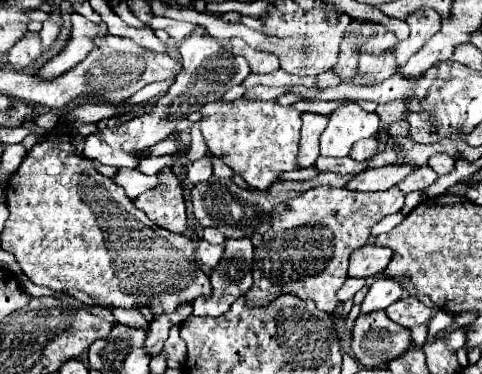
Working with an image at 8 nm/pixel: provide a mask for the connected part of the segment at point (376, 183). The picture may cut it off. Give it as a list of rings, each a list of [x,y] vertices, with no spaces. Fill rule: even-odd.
[[[385,165],[377,169],[367,169],[355,175],[345,187],[349,191],[383,191],[403,181],[413,169],[417,167],[415,165]]]

